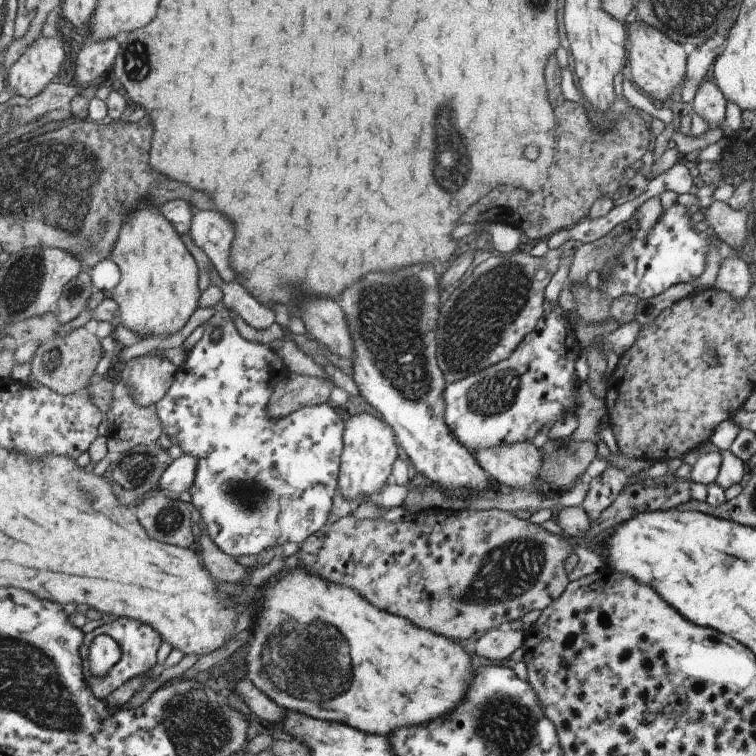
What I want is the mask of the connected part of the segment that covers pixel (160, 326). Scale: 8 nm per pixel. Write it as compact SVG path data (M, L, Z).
M145 202L131 212L121 226L121 234L111 256L123 272L121 284L115 292L111 292L111 296L119 302L117 322L147 338L149 334L151 338L177 334L195 310L201 308L203 296L203 290L199 288L199 266L183 242L183 234L177 226L173 226L173 222L169 222L169 218L163 218L159 208L161 206Z

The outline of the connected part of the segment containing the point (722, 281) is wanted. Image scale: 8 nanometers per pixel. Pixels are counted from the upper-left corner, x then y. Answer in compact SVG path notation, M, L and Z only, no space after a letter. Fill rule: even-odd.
M729 252L729 256L725 260L721 260L721 268L717 274L717 280L713 284L713 288L721 290L721 292L729 292L733 298L745 298L745 294L751 288L751 274L747 268L747 262L741 258L741 254L737 252Z

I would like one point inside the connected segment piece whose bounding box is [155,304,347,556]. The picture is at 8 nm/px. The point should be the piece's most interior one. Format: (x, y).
(262, 482)

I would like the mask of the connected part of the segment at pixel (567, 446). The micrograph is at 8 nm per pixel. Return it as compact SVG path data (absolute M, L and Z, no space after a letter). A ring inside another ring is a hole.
M571 436L547 440L541 446L539 454L539 482L555 484L563 490L569 490L581 478L581 474L585 474L585 468L597 458L597 442L579 442Z

